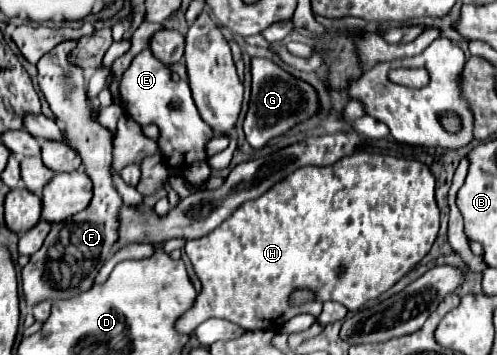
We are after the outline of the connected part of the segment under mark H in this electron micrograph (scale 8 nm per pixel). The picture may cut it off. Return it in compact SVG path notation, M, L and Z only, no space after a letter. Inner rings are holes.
M358 150L353 156L345 156L337 164L331 164L329 168L313 168L313 166L299 168L297 172L291 172L285 180L273 184L273 187L261 197L249 200L247 204L241 204L241 208L237 208L233 212L233 216L223 220L211 234L197 238L197 240L187 240L185 252L193 264L195 274L199 276L199 280L203 284L203 290L197 296L195 306L189 312L185 312L181 316L181 320L177 322L177 330L185 332L185 334L193 334L193 330L201 322L205 322L207 318L225 318L229 322L239 324L245 330L273 330L273 332L277 332L289 318L293 318L297 314L311 314L317 318L321 314L323 302L327 302L327 300L339 302L347 310L357 312L365 302L377 300L383 292L387 292L393 284L397 284L409 270L413 270L423 260L423 256L431 250L431 246L437 238L437 232L439 232L439 208L435 204L435 176L431 176L431 170L421 162L407 162L407 160L401 160L397 156ZM297 288L311 288L317 294L317 302L303 304L303 306L291 306L289 294Z

